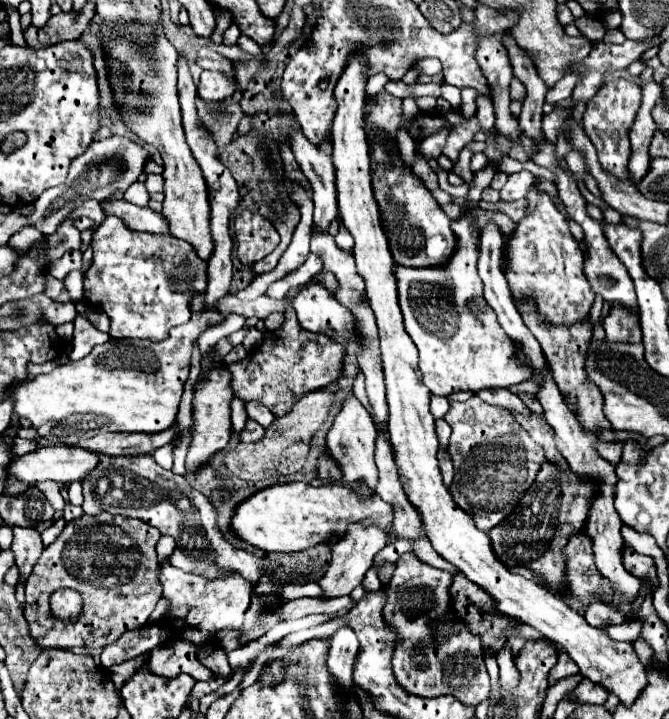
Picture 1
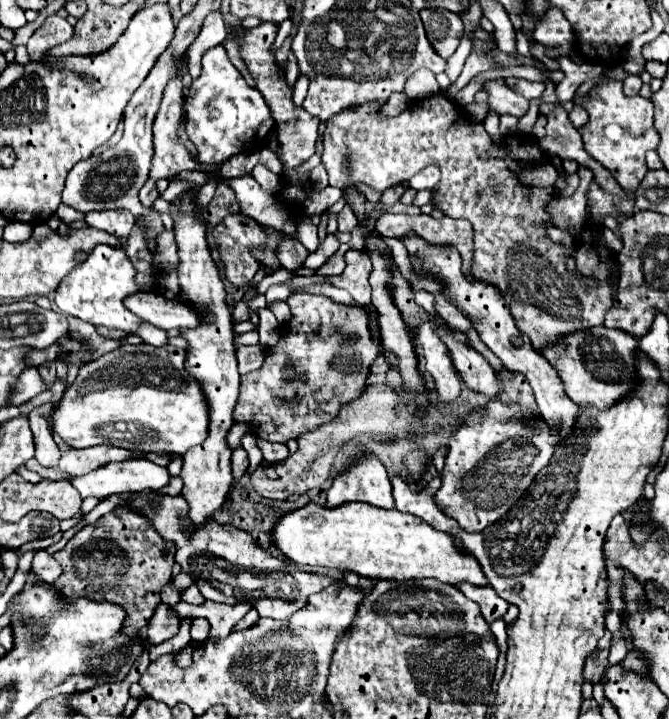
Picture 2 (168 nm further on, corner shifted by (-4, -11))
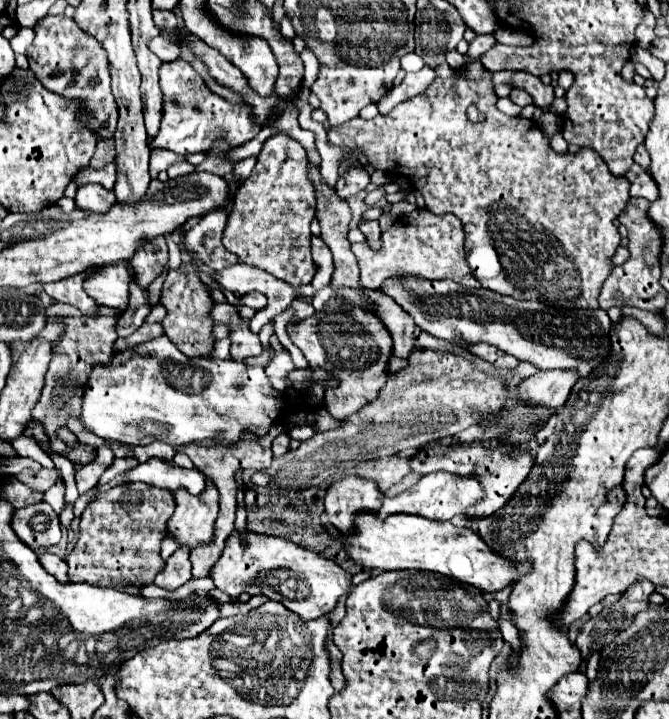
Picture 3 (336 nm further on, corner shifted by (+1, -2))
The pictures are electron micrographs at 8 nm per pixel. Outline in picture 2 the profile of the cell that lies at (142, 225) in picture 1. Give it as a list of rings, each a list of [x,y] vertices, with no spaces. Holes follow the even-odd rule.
[[[90,211],[90,215],[84,215],[84,221],[94,229],[102,229],[122,239],[126,239],[132,231],[130,211]]]

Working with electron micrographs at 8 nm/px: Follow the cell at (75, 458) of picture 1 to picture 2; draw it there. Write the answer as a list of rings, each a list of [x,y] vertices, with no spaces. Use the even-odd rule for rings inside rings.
[[[130,459],[122,463],[108,463],[90,471],[88,475],[74,477],[72,485],[78,489],[82,499],[86,497],[108,497],[112,493],[162,489],[168,485],[170,473],[148,459]]]

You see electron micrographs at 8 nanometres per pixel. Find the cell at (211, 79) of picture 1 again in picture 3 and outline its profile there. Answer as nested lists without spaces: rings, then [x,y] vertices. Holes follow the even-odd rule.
[[[163,62],[163,66],[159,68],[159,78],[165,98],[163,120],[159,134],[151,140],[153,144],[149,146],[167,146],[167,150],[187,156],[197,152],[211,152],[217,140],[225,140],[229,146],[243,146],[261,132],[263,126],[255,120],[249,104],[231,104],[225,98],[213,94],[189,62]]]

